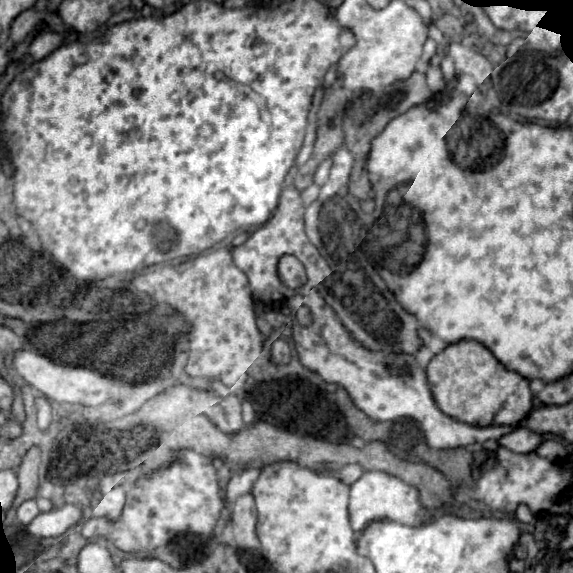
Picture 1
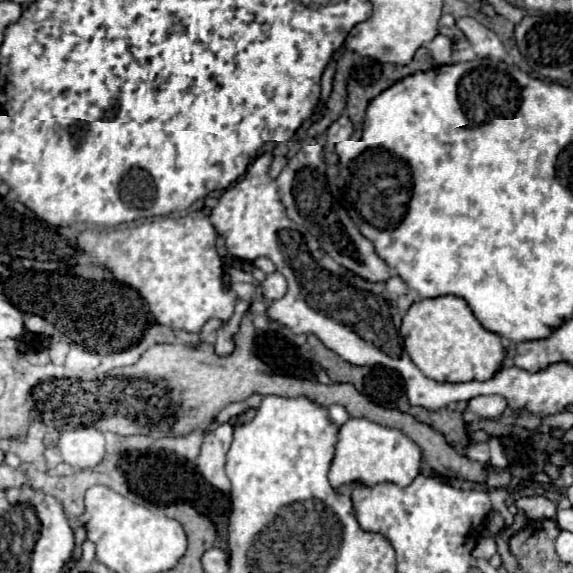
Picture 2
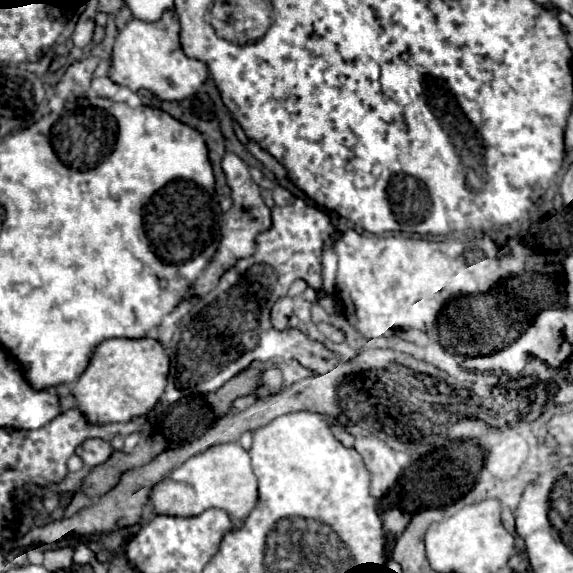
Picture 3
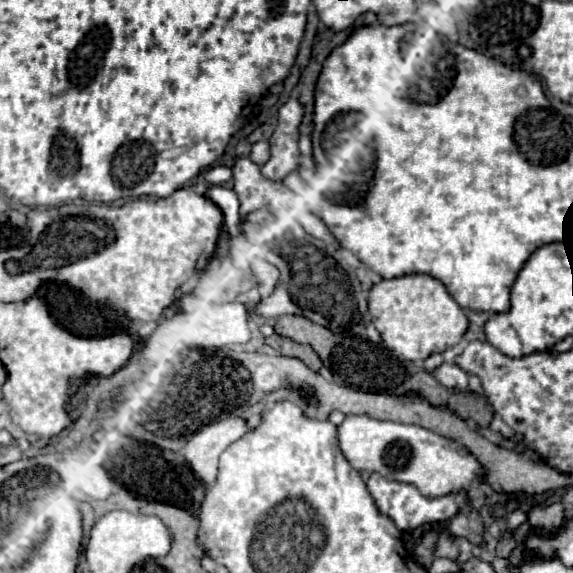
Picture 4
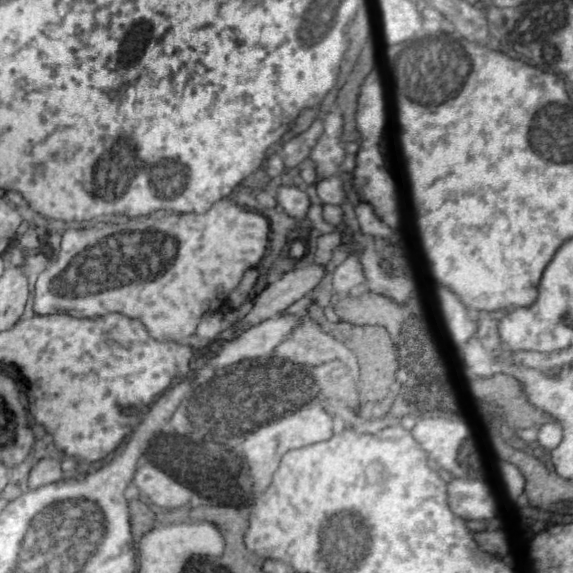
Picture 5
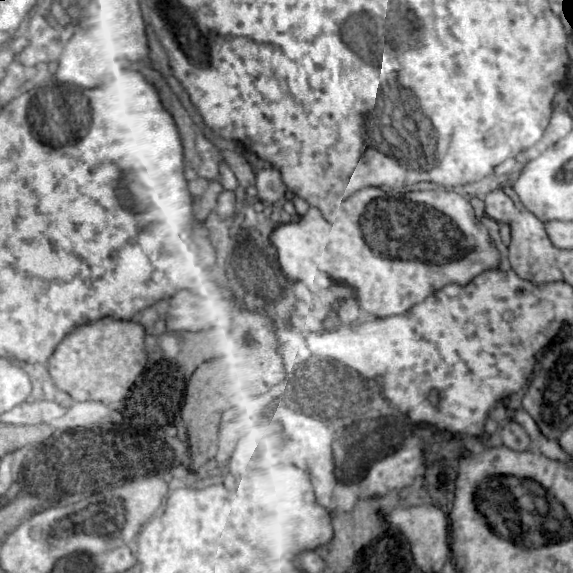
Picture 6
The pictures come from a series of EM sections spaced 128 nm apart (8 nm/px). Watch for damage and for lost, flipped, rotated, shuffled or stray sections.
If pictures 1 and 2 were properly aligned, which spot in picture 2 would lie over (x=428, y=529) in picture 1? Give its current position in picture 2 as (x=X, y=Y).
(x=401, y=485)

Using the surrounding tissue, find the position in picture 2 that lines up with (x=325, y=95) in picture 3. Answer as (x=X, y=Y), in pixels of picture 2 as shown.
(x=239, y=69)

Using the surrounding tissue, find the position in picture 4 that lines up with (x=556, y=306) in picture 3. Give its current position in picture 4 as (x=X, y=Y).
(x=19, y=307)

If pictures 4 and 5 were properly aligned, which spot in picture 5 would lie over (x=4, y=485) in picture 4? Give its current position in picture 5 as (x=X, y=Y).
(x=42, y=510)

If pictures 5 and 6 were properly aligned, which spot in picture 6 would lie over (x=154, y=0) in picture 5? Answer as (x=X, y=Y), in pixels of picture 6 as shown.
(x=347, y=6)

